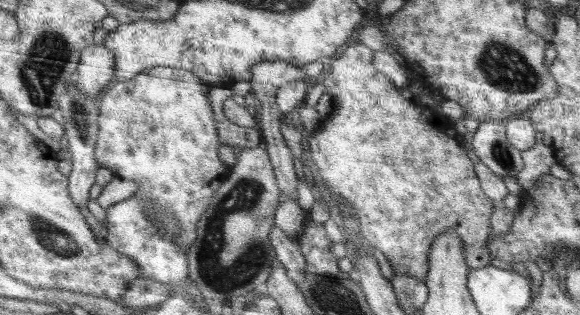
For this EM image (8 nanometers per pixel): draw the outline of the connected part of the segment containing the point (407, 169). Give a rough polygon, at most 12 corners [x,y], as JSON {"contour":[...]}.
{"contour":[[351,42],[309,166],[356,244],[424,280],[453,230],[490,263],[493,201],[441,111]]}

